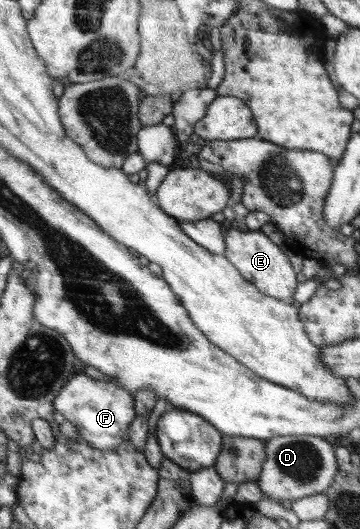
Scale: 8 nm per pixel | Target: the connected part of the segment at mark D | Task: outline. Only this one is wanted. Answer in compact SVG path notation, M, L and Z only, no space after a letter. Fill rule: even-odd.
M286 435L265 442L267 460L259 476L259 488L270 501L280 504L283 499L296 501L323 493L334 482L339 466L335 450L326 439L314 435Z

